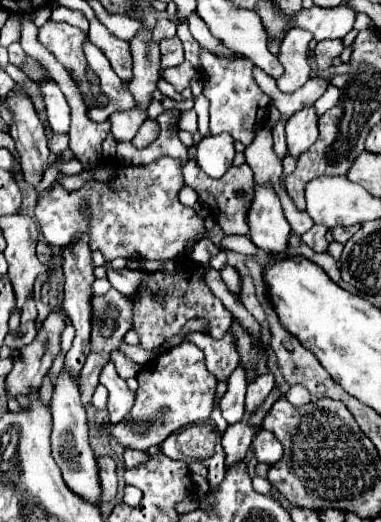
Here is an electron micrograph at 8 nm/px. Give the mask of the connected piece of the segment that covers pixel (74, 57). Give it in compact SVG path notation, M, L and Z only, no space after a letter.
M49 19L39 29L39 41L55 55L55 59L67 69L73 83L83 95L83 101L87 107L107 107L107 95L101 91L99 97L93 97L91 81L87 77L89 63L83 53L85 41L89 41L89 35L69 23L57 23Z

